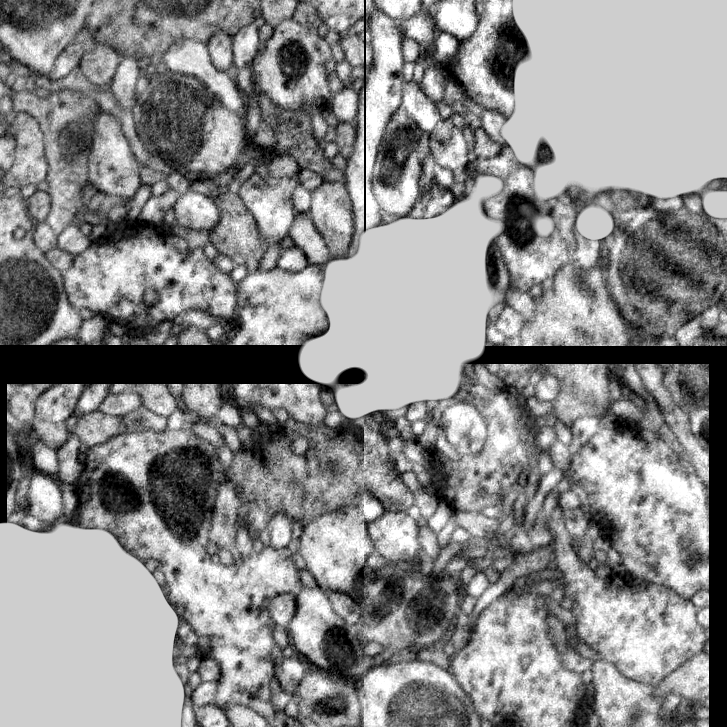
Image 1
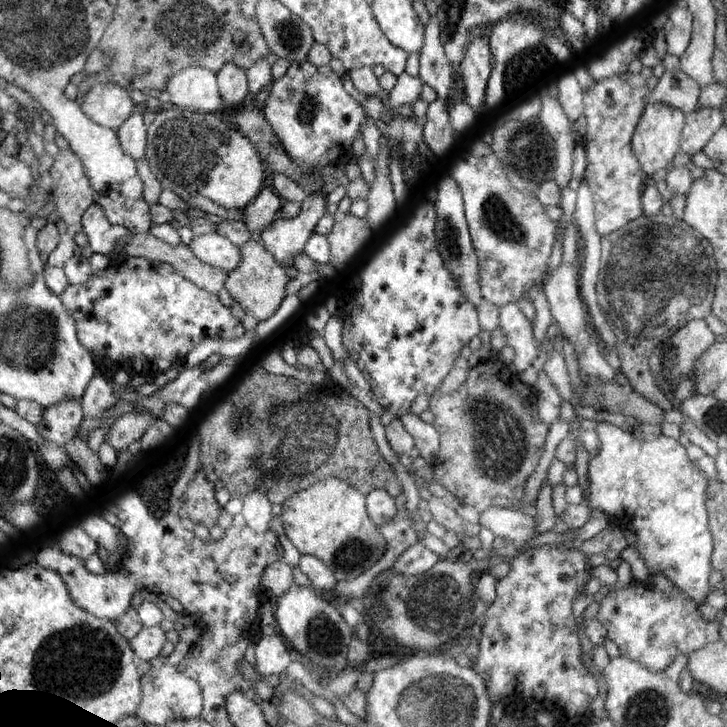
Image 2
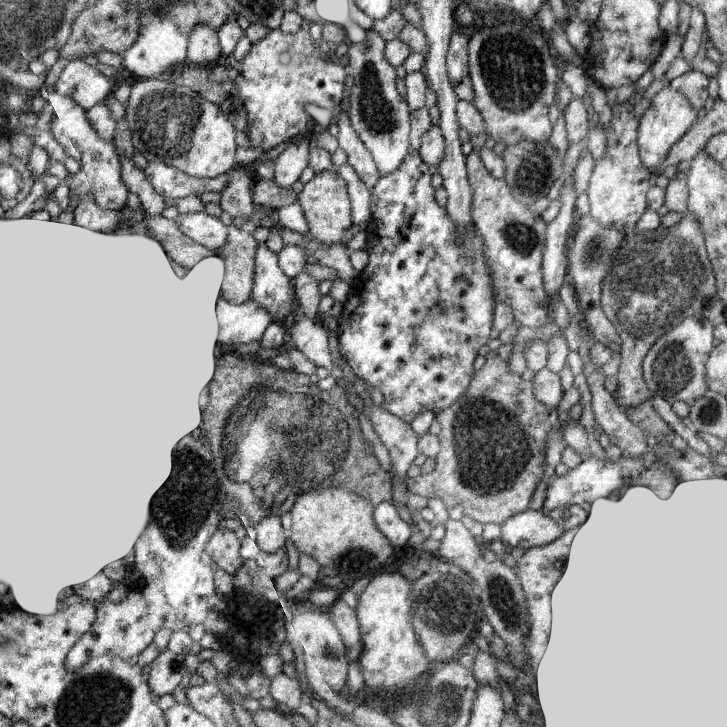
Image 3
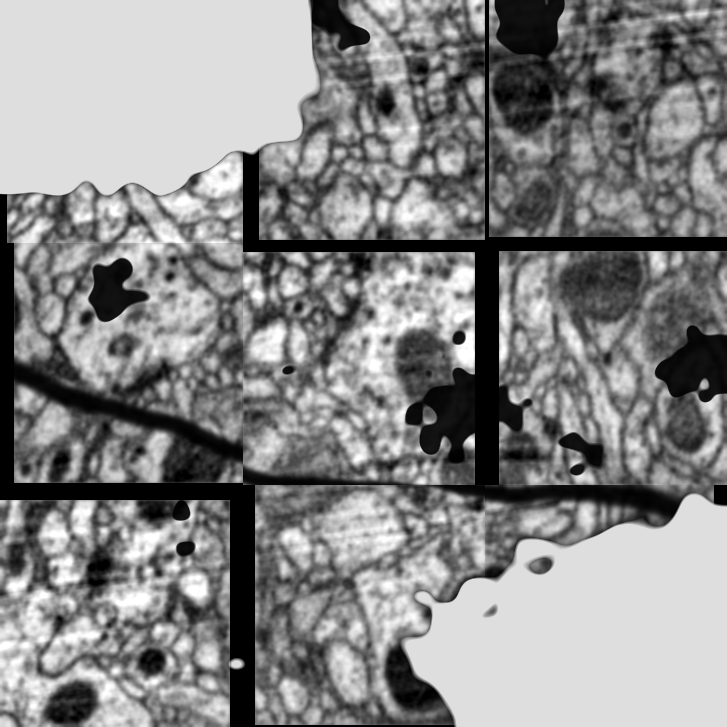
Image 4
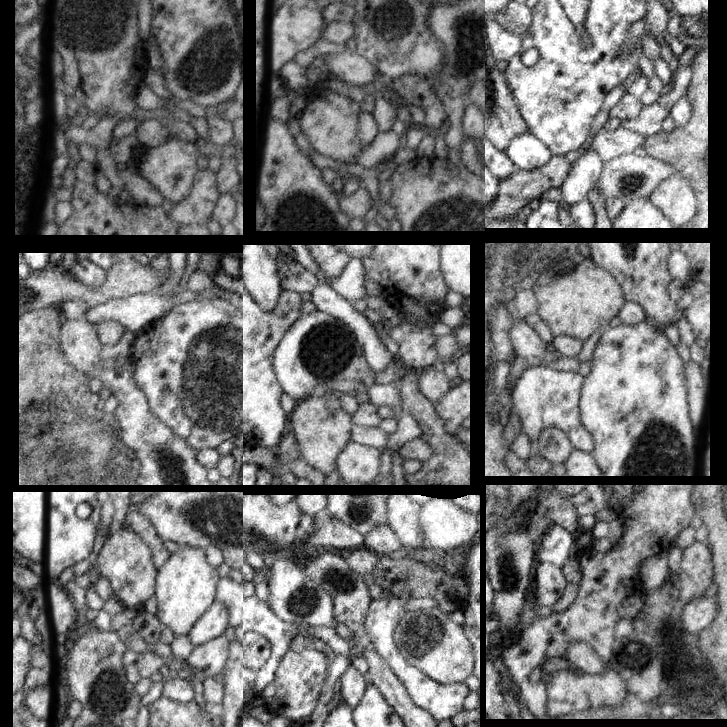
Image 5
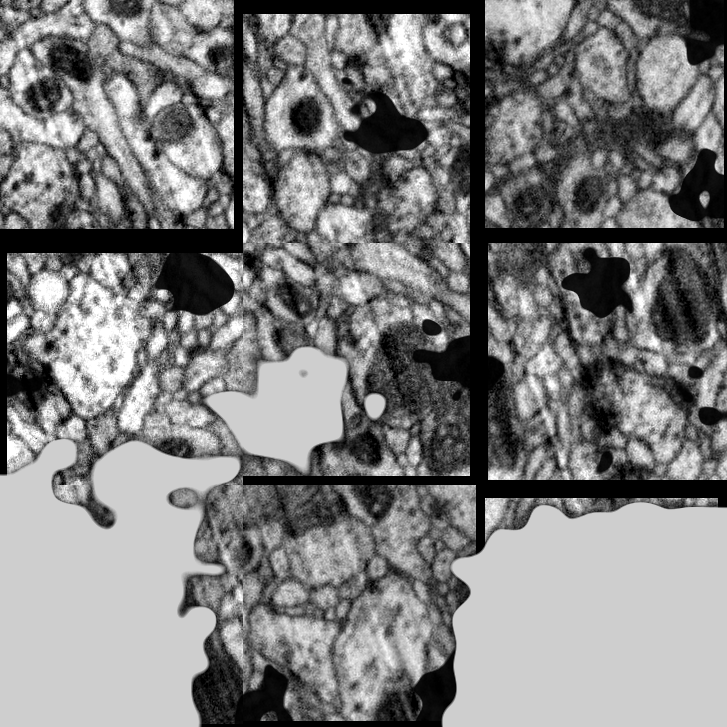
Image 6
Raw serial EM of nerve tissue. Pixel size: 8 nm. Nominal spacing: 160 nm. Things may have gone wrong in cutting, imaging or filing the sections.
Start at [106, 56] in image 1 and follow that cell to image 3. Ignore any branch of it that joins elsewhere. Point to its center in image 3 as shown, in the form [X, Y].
[86, 85]

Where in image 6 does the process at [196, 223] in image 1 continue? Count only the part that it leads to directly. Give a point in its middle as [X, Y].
[234, 272]

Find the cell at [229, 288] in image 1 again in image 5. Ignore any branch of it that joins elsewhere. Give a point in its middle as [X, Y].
[559, 98]

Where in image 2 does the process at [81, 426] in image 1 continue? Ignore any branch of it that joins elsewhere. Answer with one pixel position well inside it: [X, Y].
[130, 428]

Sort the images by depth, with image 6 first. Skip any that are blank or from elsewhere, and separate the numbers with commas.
6, 5, 4, 3, 2, 1

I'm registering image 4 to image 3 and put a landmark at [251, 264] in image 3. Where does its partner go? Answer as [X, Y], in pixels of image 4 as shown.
[245, 294]

